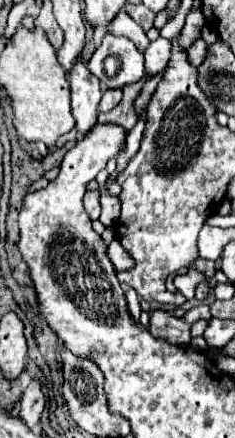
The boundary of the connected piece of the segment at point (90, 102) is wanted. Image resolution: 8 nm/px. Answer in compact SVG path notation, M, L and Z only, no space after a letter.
M77 57L77 65L69 71L71 83L71 113L77 121L75 129L85 135L97 123L97 105L101 99L101 81L89 73L83 59Z

